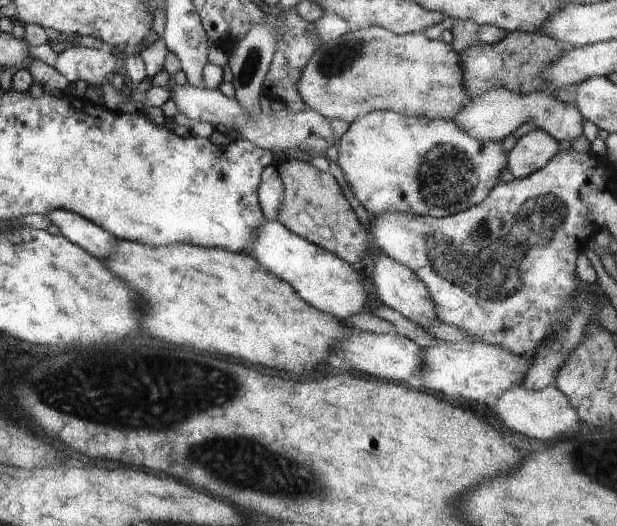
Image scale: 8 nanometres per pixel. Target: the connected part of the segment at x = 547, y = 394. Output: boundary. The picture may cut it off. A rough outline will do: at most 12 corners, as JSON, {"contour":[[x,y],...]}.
{"contour":[[552,385],[508,388],[502,424],[538,440],[576,432],[580,418]]}

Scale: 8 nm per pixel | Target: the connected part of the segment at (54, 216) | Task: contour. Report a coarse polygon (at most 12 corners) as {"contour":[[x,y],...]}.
{"contour":[[63,209],[46,215],[61,236],[90,256],[108,258],[119,239]]}

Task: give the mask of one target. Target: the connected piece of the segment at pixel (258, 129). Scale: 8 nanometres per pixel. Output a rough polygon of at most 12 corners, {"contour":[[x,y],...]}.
{"contour":[[176,85],[190,120],[222,124],[262,150],[336,146],[314,110],[246,112],[219,90]]}

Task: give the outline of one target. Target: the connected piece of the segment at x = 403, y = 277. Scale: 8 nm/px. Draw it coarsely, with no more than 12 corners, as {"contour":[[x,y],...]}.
{"contour":[[374,259],[375,294],[422,329],[439,322],[410,268]]}

